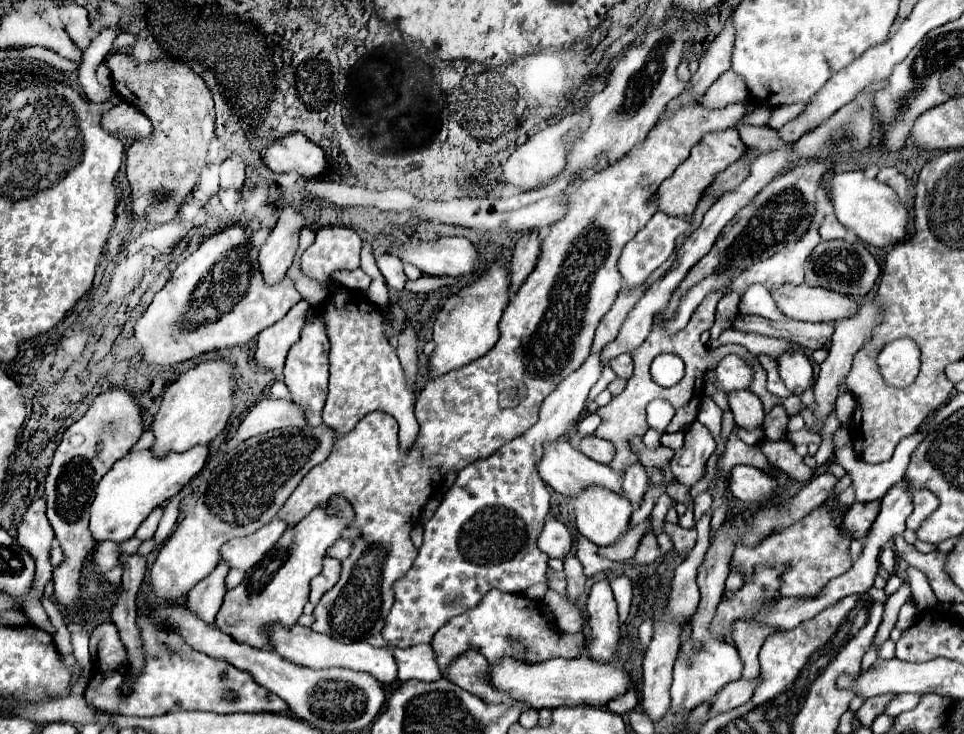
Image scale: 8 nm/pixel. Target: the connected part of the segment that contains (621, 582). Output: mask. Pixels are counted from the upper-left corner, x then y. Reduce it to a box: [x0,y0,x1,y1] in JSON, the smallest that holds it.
[610,576,632,620]

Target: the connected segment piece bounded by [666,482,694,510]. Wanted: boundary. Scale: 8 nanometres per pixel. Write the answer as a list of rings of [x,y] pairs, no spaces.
[[[680,482],[678,484],[674,484],[674,486],[670,486],[668,490],[666,490],[676,502],[682,502],[682,504],[686,504],[686,508],[688,510],[692,510],[692,496],[690,496],[690,488],[688,486],[682,486]]]

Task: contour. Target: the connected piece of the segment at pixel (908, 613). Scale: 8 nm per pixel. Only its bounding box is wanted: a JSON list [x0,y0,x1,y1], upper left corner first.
[896,602,920,630]

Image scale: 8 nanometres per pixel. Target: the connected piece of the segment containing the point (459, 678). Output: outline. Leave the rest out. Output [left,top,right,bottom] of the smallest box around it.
[444,650,516,704]

